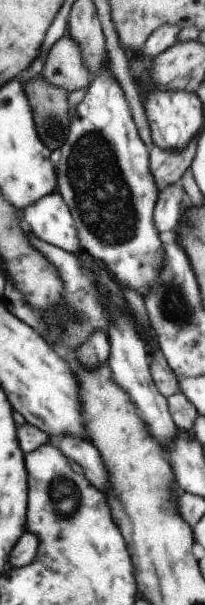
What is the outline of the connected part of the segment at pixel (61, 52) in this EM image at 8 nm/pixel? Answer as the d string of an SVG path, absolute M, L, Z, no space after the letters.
M69 35L58 39L48 51L40 73L44 81L66 92L88 87L93 81L92 73L82 65L81 48Z

